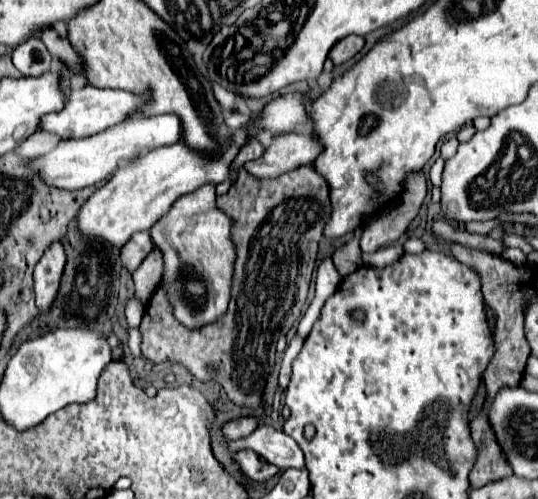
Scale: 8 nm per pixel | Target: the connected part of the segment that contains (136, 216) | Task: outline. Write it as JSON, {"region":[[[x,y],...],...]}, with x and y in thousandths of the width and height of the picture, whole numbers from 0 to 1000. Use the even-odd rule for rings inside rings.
{"region":[[[437,261],[433,289],[426,293],[426,301],[418,301],[411,317],[374,313],[340,293],[340,285],[329,285],[318,293],[288,297],[277,309],[262,313],[258,321],[225,333],[210,349],[210,357],[199,361],[188,377],[180,377],[143,425],[139,441],[147,473],[162,481],[191,481],[210,497],[225,497],[251,465],[277,461],[277,453],[314,421],[329,393],[359,385],[370,369],[381,365],[407,369],[411,361],[418,361],[426,353],[426,329],[437,317],[448,289],[459,285],[459,273],[470,269],[455,261]]]}

